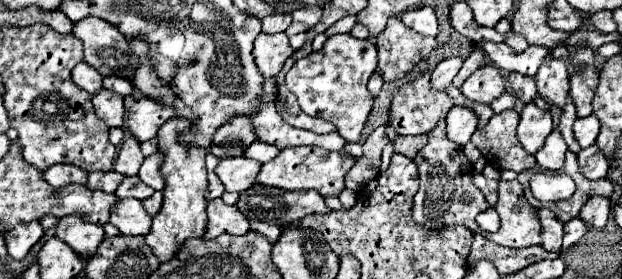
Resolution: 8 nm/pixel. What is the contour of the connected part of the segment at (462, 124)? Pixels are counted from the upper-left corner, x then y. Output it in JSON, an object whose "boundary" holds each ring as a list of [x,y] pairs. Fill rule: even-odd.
{"boundary":[[[453,106],[447,114],[447,136],[457,144],[467,144],[471,134],[477,130],[477,114],[465,106]]]}

